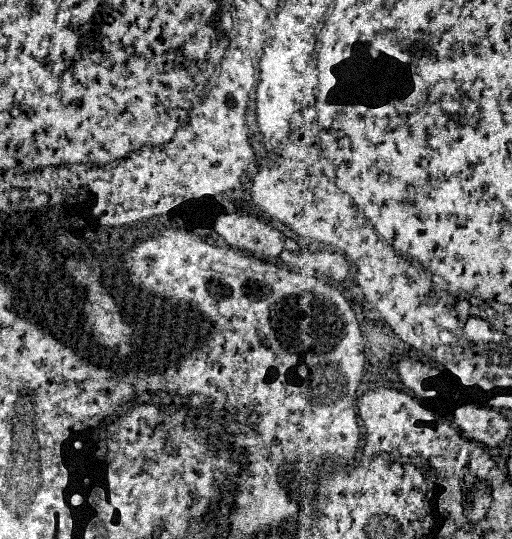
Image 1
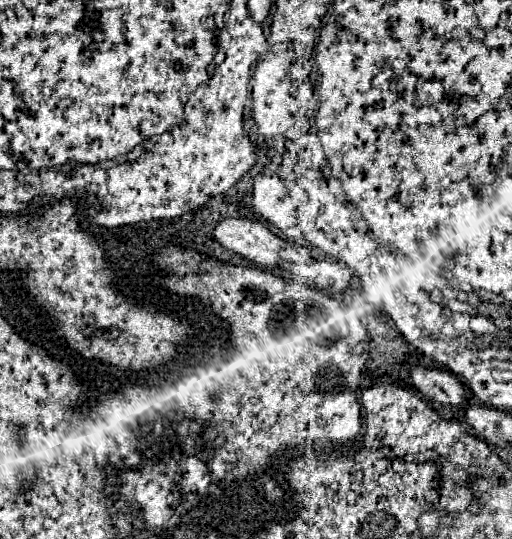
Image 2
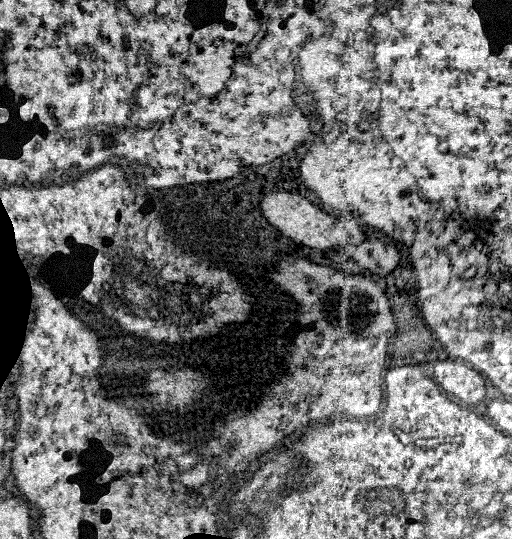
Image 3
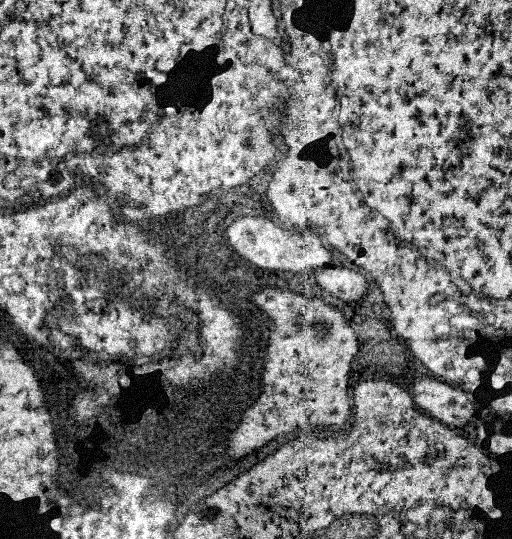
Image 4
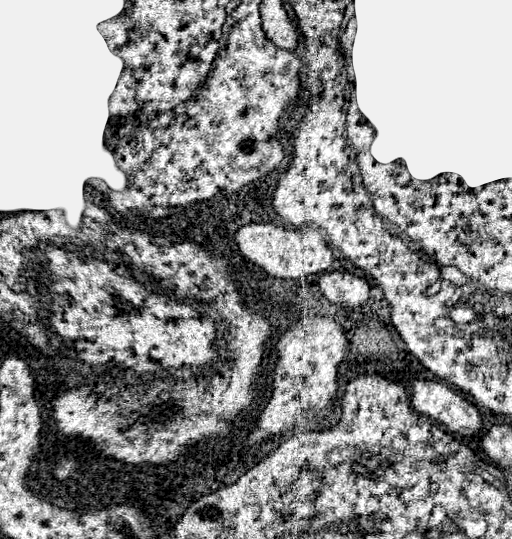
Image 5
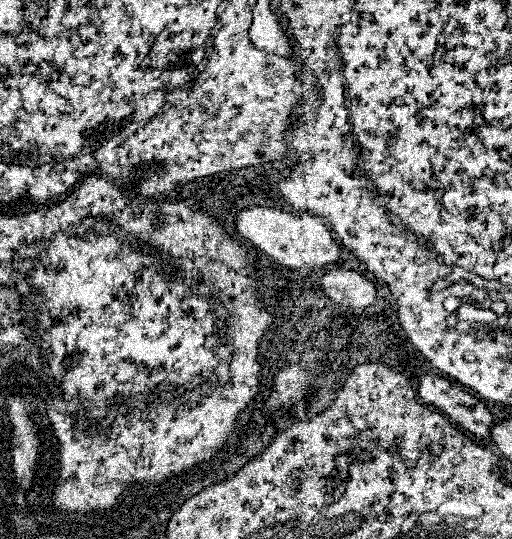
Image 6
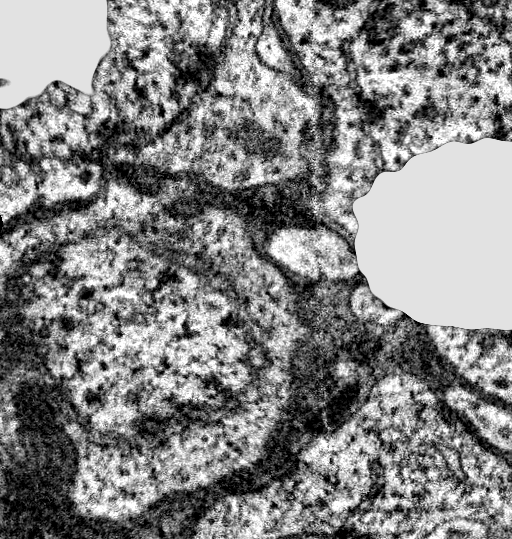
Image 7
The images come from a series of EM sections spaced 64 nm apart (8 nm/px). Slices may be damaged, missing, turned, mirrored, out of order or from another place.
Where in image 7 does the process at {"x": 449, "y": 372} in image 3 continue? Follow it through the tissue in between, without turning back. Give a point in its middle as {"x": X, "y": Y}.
{"x": 494, "y": 423}

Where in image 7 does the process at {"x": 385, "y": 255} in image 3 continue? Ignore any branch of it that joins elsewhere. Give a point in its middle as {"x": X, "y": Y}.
{"x": 372, "y": 303}

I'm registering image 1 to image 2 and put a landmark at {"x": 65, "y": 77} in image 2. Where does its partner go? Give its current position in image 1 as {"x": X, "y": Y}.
{"x": 70, "y": 74}

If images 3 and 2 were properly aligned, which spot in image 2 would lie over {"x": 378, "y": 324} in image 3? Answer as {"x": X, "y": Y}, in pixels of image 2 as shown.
{"x": 347, "y": 334}

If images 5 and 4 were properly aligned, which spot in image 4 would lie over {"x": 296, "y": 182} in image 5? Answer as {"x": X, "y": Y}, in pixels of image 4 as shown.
{"x": 295, "y": 179}

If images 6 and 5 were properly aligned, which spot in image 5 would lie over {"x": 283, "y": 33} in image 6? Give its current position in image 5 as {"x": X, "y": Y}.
{"x": 292, "y": 30}

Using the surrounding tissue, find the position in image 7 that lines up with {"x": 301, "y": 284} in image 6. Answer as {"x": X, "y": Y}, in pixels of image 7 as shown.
{"x": 319, "y": 299}

